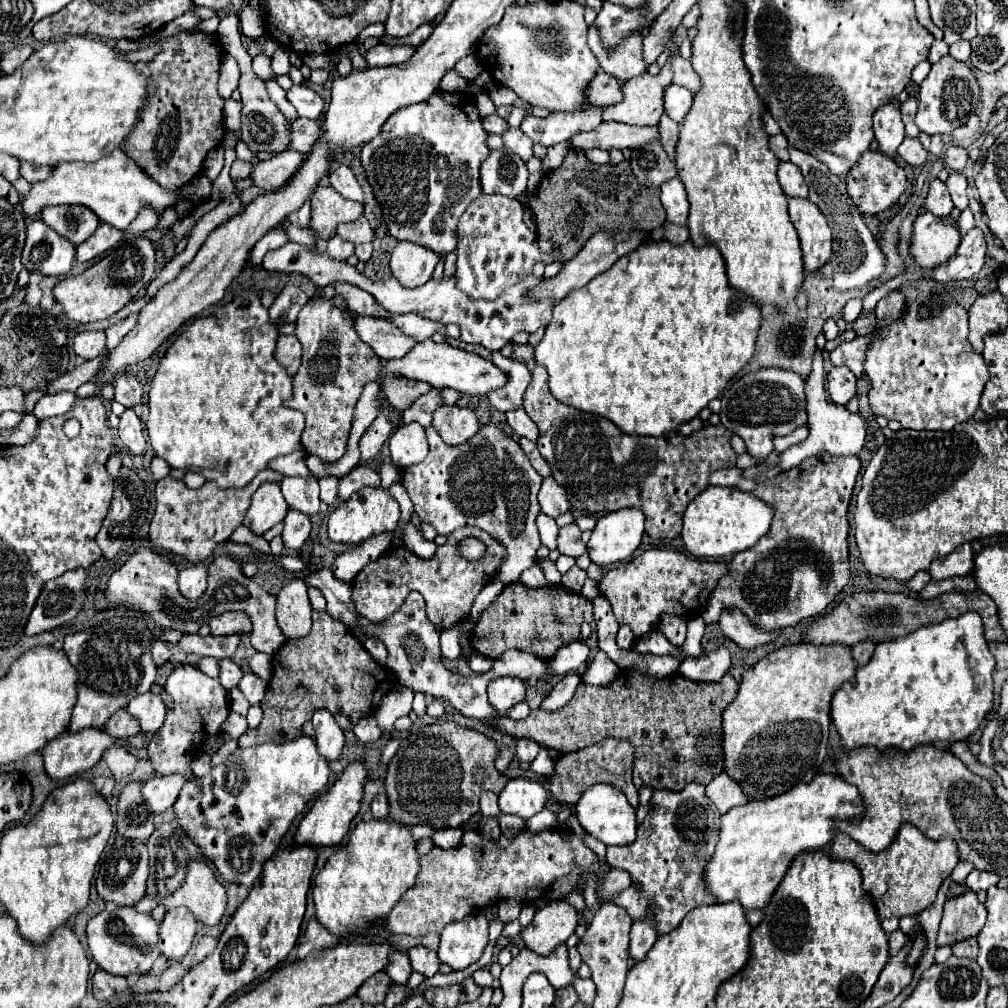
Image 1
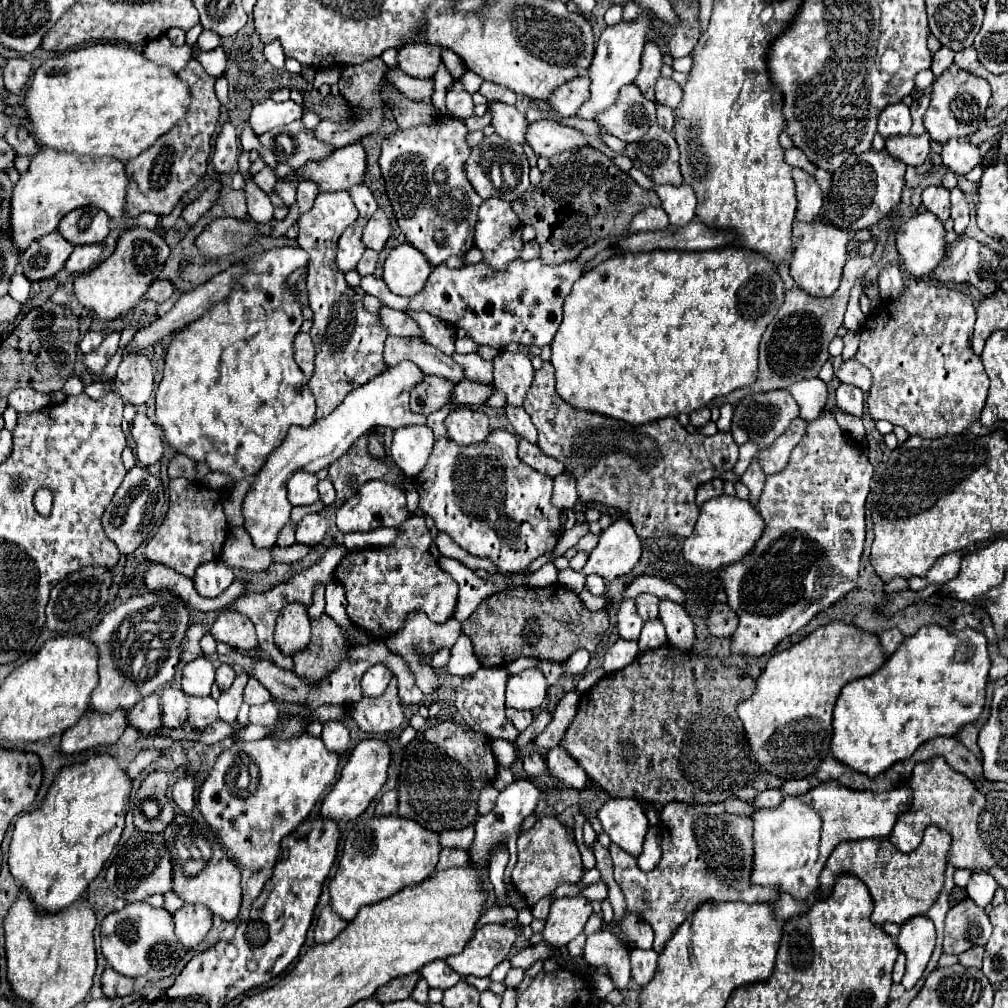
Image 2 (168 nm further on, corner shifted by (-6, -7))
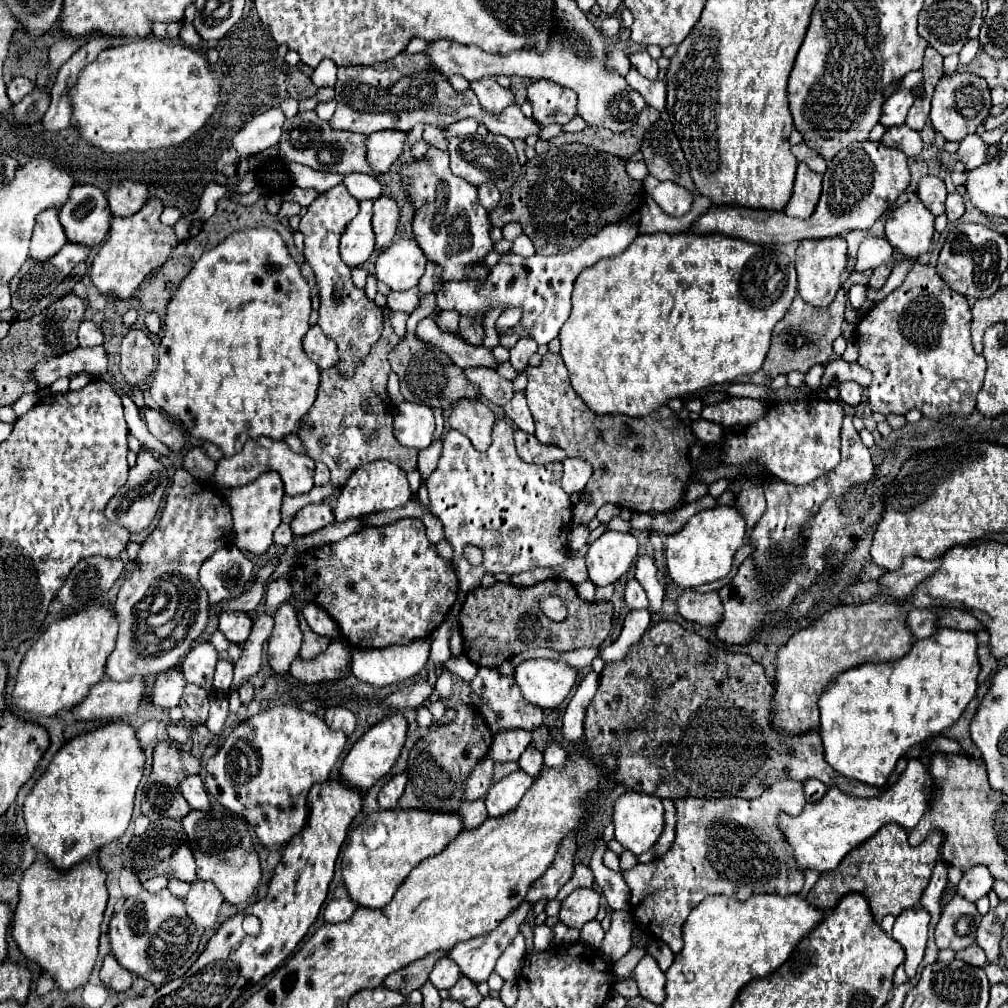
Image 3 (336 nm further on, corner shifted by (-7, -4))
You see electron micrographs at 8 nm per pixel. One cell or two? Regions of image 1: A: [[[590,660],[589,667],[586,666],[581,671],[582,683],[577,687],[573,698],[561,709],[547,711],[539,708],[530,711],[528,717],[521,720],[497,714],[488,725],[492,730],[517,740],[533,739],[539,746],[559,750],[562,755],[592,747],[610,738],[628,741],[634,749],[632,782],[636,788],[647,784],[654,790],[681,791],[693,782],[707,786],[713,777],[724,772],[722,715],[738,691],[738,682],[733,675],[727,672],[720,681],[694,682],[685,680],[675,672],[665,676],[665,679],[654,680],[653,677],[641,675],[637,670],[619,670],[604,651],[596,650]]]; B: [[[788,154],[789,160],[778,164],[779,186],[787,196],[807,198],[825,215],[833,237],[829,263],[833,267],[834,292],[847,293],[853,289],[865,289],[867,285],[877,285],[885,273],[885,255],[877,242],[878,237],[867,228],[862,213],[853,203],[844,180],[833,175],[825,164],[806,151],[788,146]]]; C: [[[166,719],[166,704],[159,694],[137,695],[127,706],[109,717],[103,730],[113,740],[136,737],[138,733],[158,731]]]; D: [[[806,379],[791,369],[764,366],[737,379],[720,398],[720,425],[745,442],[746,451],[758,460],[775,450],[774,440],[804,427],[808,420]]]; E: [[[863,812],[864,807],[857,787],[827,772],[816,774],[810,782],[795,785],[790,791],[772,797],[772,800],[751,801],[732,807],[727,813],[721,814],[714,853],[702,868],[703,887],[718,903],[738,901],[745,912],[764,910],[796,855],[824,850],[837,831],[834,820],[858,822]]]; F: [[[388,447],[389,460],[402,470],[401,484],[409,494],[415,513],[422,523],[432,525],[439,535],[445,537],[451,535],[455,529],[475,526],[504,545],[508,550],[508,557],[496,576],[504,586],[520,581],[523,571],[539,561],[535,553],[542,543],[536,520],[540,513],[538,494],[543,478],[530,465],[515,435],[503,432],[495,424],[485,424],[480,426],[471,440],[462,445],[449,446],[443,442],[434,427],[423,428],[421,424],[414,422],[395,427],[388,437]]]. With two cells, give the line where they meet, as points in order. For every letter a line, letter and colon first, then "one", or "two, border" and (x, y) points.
A: two, border (620, 670), (619, 674), (608, 684), (582, 683)
B: two, border (787, 160), (790, 160), (801, 171), (807, 187), (807, 197)
C: two, border (124, 708), (137, 722), (137, 726), (142, 732)
D: one
E: one
F: two, border (425, 428), (428, 447), (426, 456), (419, 463), (402, 470)

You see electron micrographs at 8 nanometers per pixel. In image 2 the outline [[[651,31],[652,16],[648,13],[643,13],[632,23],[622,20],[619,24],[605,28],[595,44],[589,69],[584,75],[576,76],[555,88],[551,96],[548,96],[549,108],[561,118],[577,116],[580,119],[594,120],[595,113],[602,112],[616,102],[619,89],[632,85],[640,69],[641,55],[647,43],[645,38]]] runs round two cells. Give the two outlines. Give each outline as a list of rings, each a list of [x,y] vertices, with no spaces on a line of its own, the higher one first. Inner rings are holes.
[[[643,13],[632,23],[625,23],[622,20],[619,24],[608,26],[603,30],[595,44],[591,65],[585,72],[586,77],[591,79],[590,97],[579,107],[579,111],[576,111],[578,118],[594,120],[595,113],[602,112],[604,108],[608,108],[616,102],[619,89],[632,85],[633,79],[637,77],[640,69],[641,55],[647,43],[645,38],[651,31],[652,16],[648,13]]]
[[[584,74],[561,84],[548,96],[549,108],[561,118],[575,117],[576,111],[590,97],[590,83],[591,79]]]

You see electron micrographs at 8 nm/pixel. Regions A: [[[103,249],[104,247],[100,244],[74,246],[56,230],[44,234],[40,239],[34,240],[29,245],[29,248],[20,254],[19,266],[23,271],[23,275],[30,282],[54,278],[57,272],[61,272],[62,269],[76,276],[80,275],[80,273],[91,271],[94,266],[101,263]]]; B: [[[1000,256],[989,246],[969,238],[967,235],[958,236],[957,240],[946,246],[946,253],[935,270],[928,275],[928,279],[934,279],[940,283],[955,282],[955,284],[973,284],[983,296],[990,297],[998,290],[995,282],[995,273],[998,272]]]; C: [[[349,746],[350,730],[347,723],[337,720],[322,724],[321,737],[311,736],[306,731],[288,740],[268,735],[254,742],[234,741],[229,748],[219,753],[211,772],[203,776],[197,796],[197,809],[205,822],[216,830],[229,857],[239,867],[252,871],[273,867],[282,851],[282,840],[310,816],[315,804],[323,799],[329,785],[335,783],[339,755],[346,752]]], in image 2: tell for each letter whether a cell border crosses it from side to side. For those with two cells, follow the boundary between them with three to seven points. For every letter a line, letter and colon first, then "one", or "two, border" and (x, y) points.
A: two, border (74, 246), (63, 262), (62, 268)
B: one
C: two, border (321, 737), (321, 741), (338, 755)

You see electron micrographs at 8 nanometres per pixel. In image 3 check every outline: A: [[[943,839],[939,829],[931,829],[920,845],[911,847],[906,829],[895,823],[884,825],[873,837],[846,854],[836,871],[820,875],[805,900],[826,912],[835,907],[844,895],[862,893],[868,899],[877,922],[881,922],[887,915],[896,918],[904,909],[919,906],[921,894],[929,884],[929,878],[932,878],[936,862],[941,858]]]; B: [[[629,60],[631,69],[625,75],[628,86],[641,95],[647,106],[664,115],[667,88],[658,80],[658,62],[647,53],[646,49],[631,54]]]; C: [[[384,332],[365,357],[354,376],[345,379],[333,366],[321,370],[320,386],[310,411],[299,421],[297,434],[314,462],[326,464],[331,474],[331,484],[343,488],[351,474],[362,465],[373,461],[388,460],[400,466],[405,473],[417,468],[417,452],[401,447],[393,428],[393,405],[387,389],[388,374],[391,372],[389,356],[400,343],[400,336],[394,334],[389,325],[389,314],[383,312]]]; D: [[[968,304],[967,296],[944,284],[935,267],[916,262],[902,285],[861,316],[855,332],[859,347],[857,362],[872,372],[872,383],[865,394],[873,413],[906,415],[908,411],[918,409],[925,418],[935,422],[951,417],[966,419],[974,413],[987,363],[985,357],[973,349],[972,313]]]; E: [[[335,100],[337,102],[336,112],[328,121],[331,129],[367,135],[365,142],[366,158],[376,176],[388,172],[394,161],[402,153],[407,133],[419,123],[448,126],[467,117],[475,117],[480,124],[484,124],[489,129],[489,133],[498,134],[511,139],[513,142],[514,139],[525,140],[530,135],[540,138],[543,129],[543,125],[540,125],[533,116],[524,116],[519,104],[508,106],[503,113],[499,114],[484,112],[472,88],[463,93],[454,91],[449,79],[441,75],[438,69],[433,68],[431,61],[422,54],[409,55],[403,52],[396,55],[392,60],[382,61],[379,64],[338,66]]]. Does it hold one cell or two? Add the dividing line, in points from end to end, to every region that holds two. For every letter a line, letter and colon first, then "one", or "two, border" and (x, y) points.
A: one
B: two, border (631, 66), (633, 65), (649, 79), (657, 80)
C: one
D: one
E: two, border (406, 133), (403, 130), (385, 129), (376, 130), (367, 135)

